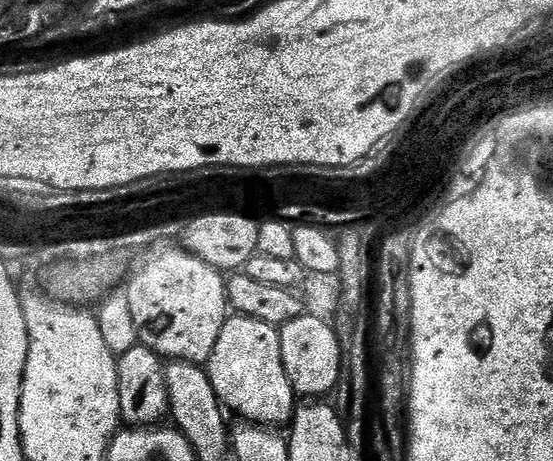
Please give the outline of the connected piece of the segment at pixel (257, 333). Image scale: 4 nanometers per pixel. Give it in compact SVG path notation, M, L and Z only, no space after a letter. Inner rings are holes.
M229 316L206 368L216 398L229 414L237 413L240 419L257 427L287 426L291 422L298 398L282 363L279 328L262 323L256 317Z

